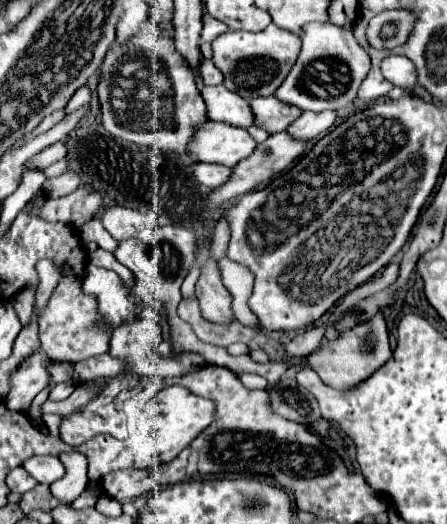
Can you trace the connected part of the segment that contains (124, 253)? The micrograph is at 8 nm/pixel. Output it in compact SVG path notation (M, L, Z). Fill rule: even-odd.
M166 225L166 229L158 227L156 231L142 231L134 239L120 241L120 247L114 251L114 255L118 257L118 261L122 265L126 265L130 271L134 271L134 275L136 275L136 293L140 297L150 295L150 297L154 297L156 301L162 303L164 319L170 325L170 345L172 345L172 355L174 357L182 355L182 353L198 353L198 355L202 355L206 359L206 363L228 367L236 375L240 375L240 373L258 373L258 375L266 377L270 385L274 385L284 375L284 371L290 367L290 363L274 363L274 361L270 361L270 363L256 363L256 361L252 361L250 355L232 357L226 349L214 347L210 343L200 341L194 335L192 327L178 317L176 307L178 307L178 303L182 299L180 285L182 285L184 277L188 275L188 271L194 265L196 251L198 251L198 239L196 239L196 235L190 229L182 227L182 231L180 231L178 227ZM164 241L166 241L166 251L164 251Z

